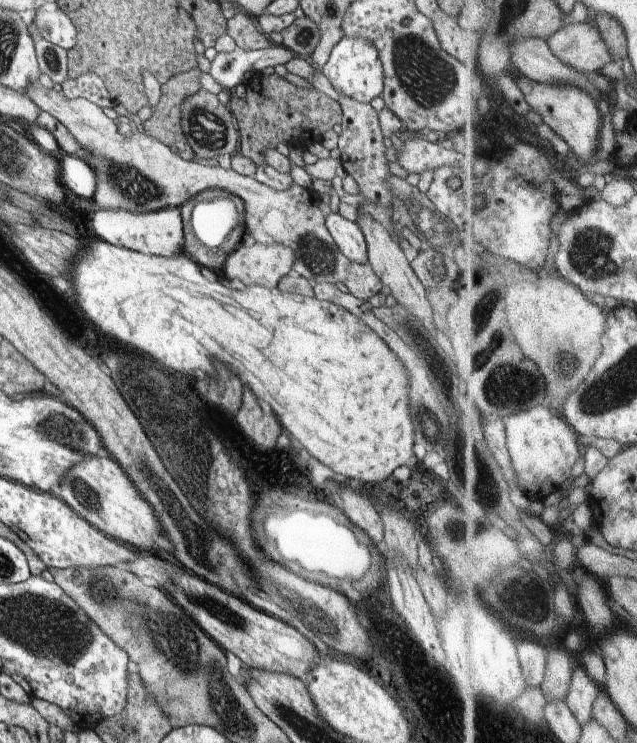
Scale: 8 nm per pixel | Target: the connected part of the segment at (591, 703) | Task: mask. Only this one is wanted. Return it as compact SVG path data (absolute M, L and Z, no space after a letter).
M585 665L575 666L573 686L567 701L583 724L595 718L595 704L604 690L603 684L590 674Z

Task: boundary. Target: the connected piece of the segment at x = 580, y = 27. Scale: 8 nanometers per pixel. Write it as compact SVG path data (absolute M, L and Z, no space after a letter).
M588 21L566 24L549 43L564 62L585 73L600 72L612 61L620 63L599 26L594 27Z

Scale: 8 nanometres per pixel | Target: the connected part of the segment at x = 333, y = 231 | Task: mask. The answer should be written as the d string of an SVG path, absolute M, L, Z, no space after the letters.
M331 212L325 218L325 225L336 246L348 260L358 264L369 262L366 241L356 222L342 217L339 213Z

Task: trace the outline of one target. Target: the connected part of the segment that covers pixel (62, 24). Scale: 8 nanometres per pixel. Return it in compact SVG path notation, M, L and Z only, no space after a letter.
M34 14L34 18L44 40L50 40L66 51L74 48L76 28L66 14Z

